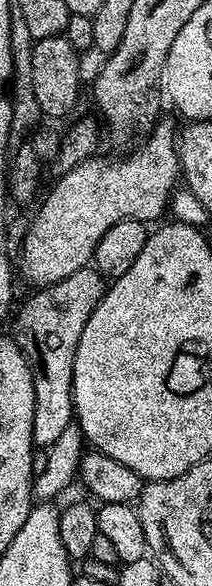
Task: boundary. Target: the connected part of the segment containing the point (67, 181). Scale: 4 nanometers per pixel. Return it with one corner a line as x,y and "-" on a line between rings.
163,120
152,125
151,132
131,149
133,152
129,156
107,160
103,154
96,154
91,159
82,161
68,174
54,180
53,188
48,193
47,191
43,193
44,201
42,196
39,201
40,209
33,214
32,221
24,232
24,245
20,248
20,264
18,260
19,275
21,272
30,283
36,284
32,286
37,289
47,288
49,284
62,282
62,278
70,278
70,274
89,267
102,234
106,234
106,230
110,230
114,222
123,220
153,222
152,220
161,219
159,216
168,208
168,195
175,190
176,183
179,185
182,180
180,159
176,153
178,132
175,127
172,129
170,121

